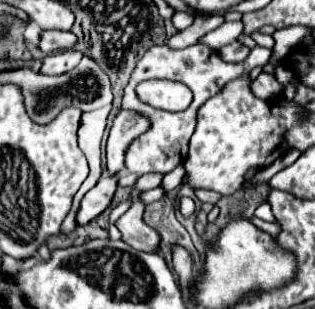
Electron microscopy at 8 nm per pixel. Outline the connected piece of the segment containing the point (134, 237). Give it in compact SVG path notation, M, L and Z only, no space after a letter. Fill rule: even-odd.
M132 190L132 208L116 222L116 228L122 234L122 240L128 246L134 246L136 250L144 250L144 252L158 252L160 246L160 234L150 228L144 220L144 204L136 198L136 190Z

